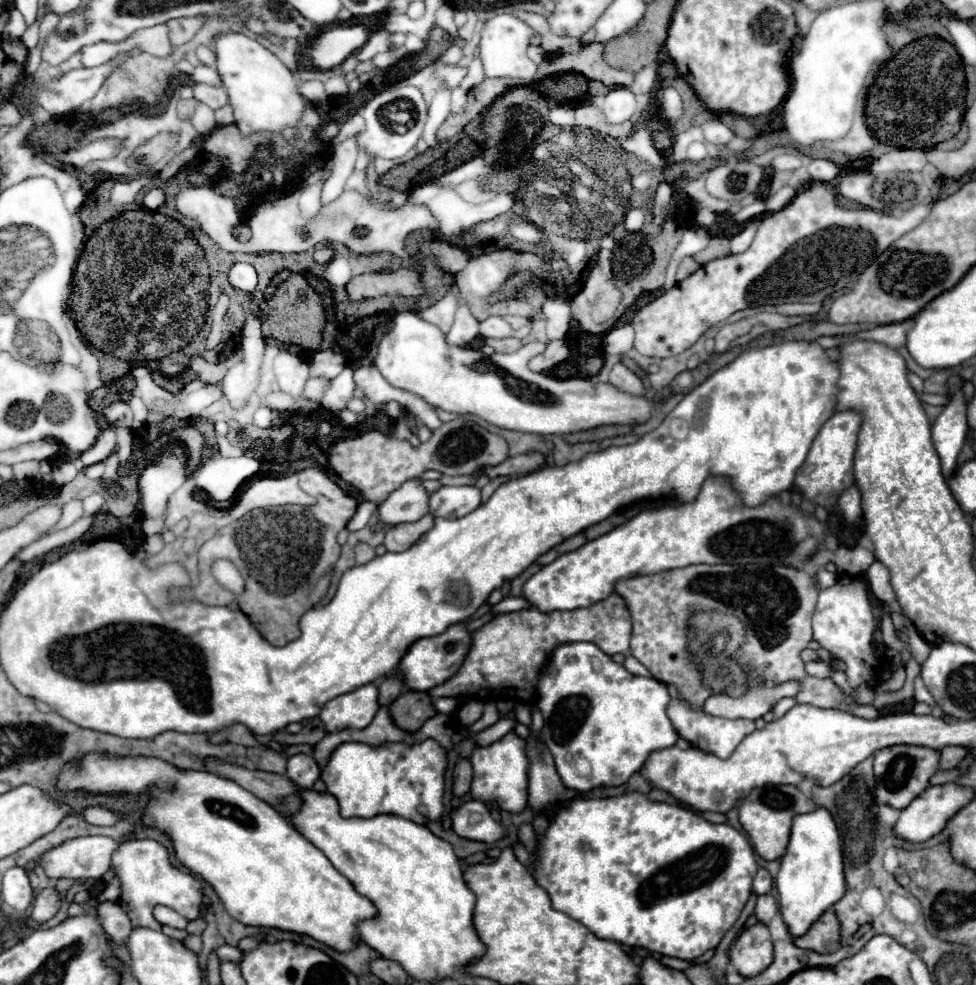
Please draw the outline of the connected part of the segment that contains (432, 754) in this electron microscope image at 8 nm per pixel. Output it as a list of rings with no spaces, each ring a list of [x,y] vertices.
[[[424,740],[414,746],[384,744],[378,748],[364,746],[362,742],[344,742],[336,746],[332,758],[322,768],[322,780],[326,790],[336,796],[344,818],[396,814],[426,824],[444,812],[444,770],[446,750],[434,740]]]

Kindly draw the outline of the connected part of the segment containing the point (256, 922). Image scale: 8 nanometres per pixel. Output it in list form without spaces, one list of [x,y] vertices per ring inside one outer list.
[[[84,754],[84,758],[80,758],[80,766],[64,766],[64,770],[60,772],[60,778],[56,780],[56,788],[60,792],[86,792],[86,794],[104,794],[104,796],[116,796],[116,794],[148,794],[148,804],[146,804],[146,810],[144,810],[144,816],[142,816],[142,826],[148,826],[148,828],[154,828],[162,834],[168,834],[170,840],[172,840],[172,846],[174,846],[174,854],[178,858],[180,864],[184,864],[190,872],[202,876],[212,888],[214,892],[218,894],[218,898],[222,900],[226,912],[242,922],[242,924],[248,924],[248,926],[264,926],[264,928],[280,928],[280,930],[288,930],[288,932],[296,932],[296,934],[308,934],[310,938],[318,940],[318,942],[324,942],[328,944],[330,948],[334,950],[340,950],[340,952],[346,952],[350,948],[356,946],[358,938],[356,938],[356,924],[360,920],[366,920],[366,918],[372,918],[376,916],[376,908],[372,906],[372,902],[368,902],[368,898],[360,896],[354,886],[348,882],[348,878],[344,878],[334,866],[332,862],[328,862],[326,854],[322,850],[318,850],[316,846],[312,846],[312,842],[308,842],[298,830],[294,830],[294,826],[278,812],[274,810],[272,806],[268,806],[268,802],[256,798],[252,792],[244,790],[242,786],[238,786],[236,782],[232,780],[226,780],[226,778],[220,778],[212,772],[198,772],[198,770],[180,770],[164,760],[158,760],[158,758],[146,758],[146,756],[110,756],[110,754]]]

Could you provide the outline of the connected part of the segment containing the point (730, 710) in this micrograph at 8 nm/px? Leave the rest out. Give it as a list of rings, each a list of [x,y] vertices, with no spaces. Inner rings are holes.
[[[786,682],[780,686],[758,686],[750,688],[746,694],[732,698],[728,694],[714,694],[706,700],[706,712],[722,718],[748,718],[756,720],[764,716],[774,704],[784,696],[794,696],[798,692],[798,682]]]

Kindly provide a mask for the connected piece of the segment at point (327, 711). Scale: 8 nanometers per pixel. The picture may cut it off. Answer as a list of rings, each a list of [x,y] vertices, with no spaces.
[[[366,684],[326,702],[318,718],[328,733],[340,732],[344,728],[362,730],[372,722],[378,708],[378,688],[374,684]]]

